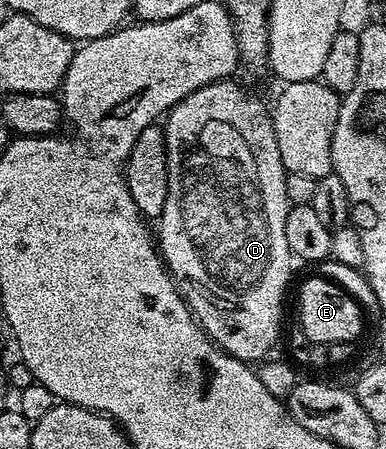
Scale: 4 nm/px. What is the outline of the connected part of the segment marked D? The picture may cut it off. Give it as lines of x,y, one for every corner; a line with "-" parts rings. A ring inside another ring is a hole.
229,78
227,80
219,80
210,86
202,86
198,90
194,90
194,94
190,94
186,98
182,98
182,102
178,102
166,113
166,119
163,121
162,127
164,129
164,150
168,153
168,193
166,194
166,202
162,214
158,217
158,224
160,224
160,236
158,232
158,251
173,277
178,281
178,287
185,300
188,301
188,306
192,310
193,316
196,317
201,328
207,332
212,341
224,351
230,353
234,358
245,362
260,362
269,355
268,352
276,344
276,339
280,336
280,319
284,316
284,291
288,288
288,275
292,272
292,264
294,265
294,257
288,251
286,246
286,214
290,207
288,199
286,198
286,173
284,170
284,163
282,162
282,154
278,154
278,138
274,138
274,126
272,125
272,114
269,105
263,104
258,97
252,92
247,92
240,84
235,84
235,79

